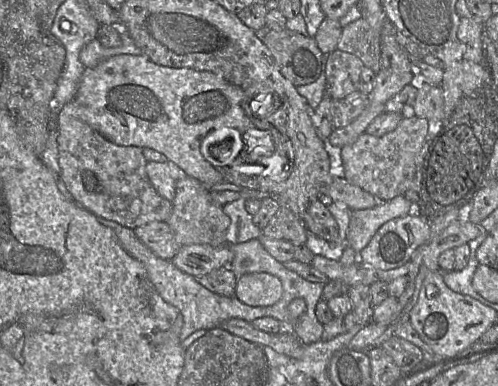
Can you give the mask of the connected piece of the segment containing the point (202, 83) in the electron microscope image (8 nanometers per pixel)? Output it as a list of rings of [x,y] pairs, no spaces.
[[[122,54],[101,62],[95,68],[85,68],[74,99],[79,118],[112,143],[156,150],[179,166],[187,176],[210,187],[224,182],[225,177],[220,169],[224,165],[218,163],[214,166],[204,158],[201,153],[202,141],[208,134],[230,127],[236,128],[242,134],[243,151],[252,148],[246,141],[250,135],[248,131],[255,129],[249,119],[249,102],[252,97],[247,96],[242,88],[212,72],[190,68],[175,69],[155,64],[145,55]]]

